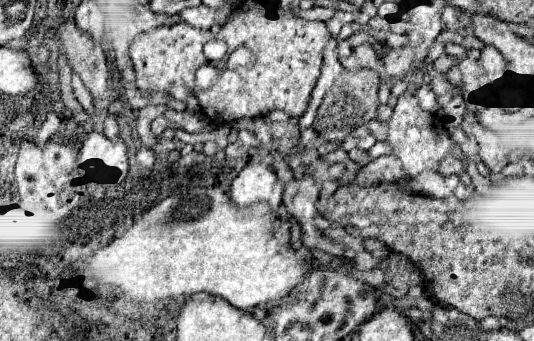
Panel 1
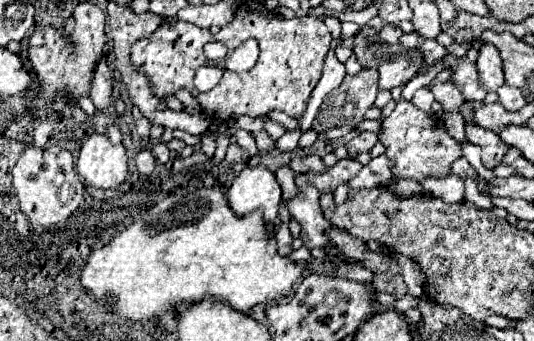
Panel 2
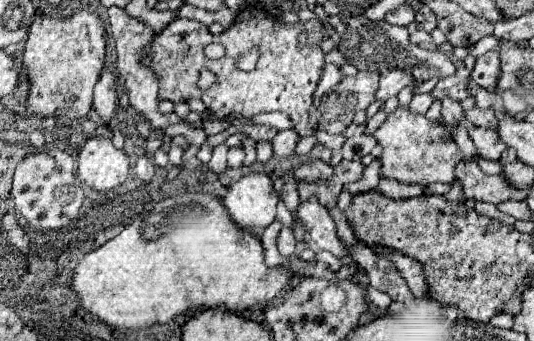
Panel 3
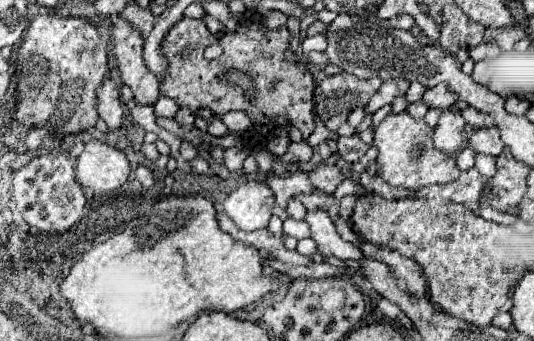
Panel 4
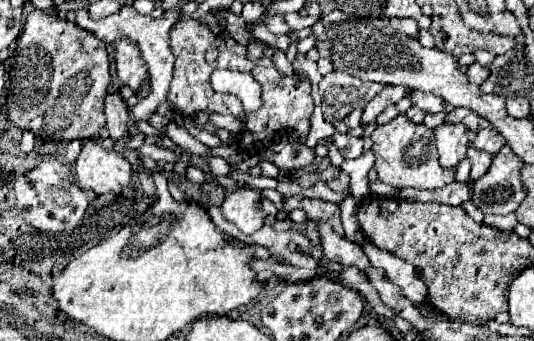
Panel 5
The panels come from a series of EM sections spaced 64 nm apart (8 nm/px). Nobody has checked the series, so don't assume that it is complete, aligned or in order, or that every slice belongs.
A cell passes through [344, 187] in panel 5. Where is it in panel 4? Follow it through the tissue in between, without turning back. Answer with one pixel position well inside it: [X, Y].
[328, 179]

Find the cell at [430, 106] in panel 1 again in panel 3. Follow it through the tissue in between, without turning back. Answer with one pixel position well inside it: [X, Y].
[421, 104]

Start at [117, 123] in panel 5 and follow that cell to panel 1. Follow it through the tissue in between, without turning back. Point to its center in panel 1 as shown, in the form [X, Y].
[88, 61]

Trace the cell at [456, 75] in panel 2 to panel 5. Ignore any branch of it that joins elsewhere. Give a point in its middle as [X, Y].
[431, 103]

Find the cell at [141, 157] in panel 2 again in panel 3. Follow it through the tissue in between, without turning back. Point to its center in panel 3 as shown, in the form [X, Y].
[145, 168]

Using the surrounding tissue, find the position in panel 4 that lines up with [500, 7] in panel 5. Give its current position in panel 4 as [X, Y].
[500, 7]

